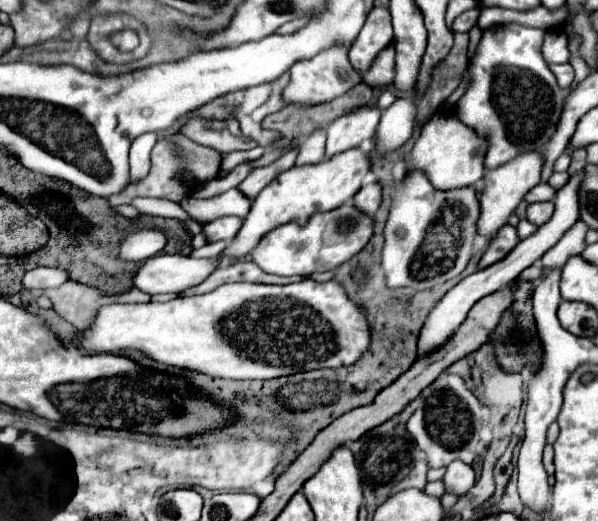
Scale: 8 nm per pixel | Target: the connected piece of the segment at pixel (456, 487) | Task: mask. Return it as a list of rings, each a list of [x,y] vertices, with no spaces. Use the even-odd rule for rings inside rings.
[[[450,463],[444,475],[444,487],[446,493],[454,493],[458,497],[466,495],[470,491],[470,487],[474,485],[474,469],[466,463]]]

